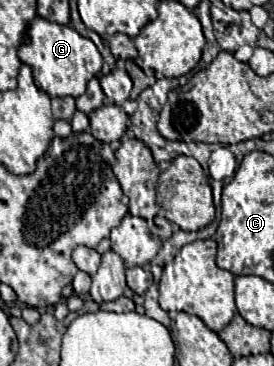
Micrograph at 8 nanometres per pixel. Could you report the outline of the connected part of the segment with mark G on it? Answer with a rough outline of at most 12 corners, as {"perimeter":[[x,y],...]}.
{"perimeter":[[35,17],[19,59],[49,97],[79,97],[103,65],[91,39]]}

